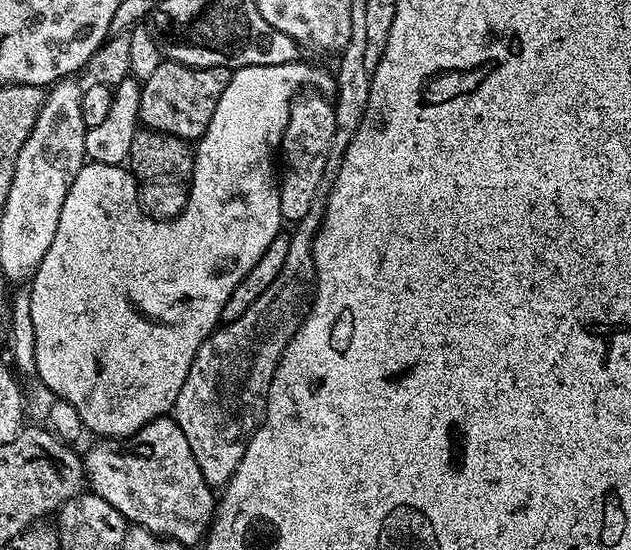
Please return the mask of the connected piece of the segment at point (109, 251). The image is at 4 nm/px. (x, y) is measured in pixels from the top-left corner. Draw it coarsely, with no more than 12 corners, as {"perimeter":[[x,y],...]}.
{"perimeter":[[304,60],[244,66],[153,218],[89,161],[30,279],[35,377],[100,440],[173,413],[282,233]]}

